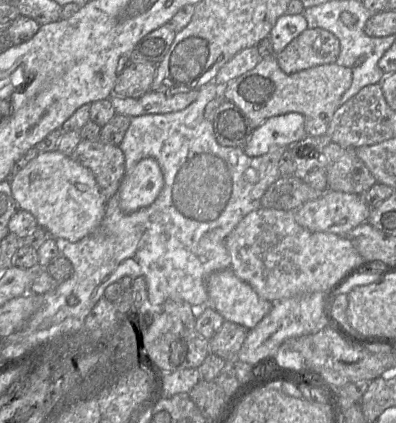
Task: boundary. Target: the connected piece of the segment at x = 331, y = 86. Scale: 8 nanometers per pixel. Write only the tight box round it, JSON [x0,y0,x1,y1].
[221,55,352,138]

